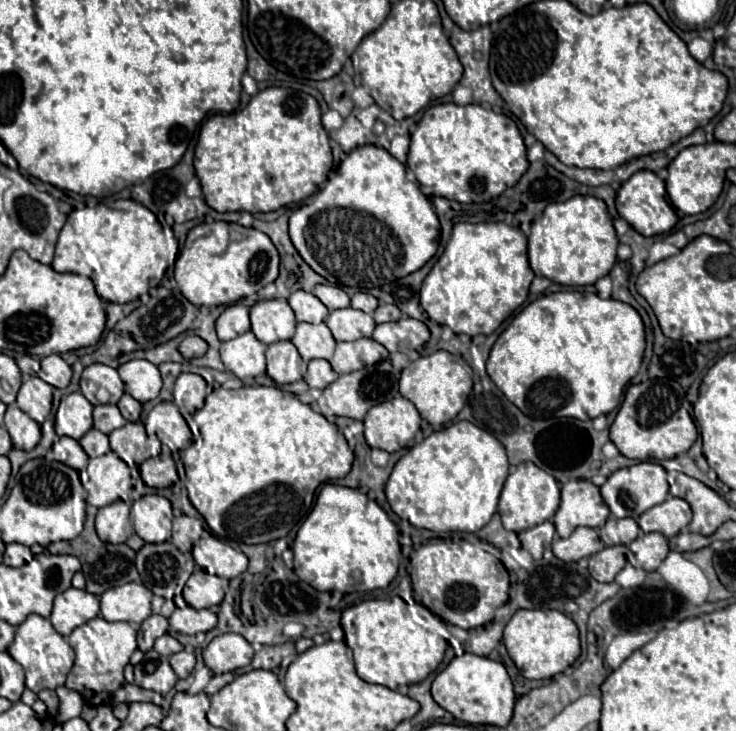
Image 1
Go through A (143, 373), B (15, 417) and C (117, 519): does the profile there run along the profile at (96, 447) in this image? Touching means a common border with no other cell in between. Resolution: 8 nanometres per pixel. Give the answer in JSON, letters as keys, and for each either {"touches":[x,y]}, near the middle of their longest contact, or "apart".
{"A":"apart","B":"apart","C":"apart"}

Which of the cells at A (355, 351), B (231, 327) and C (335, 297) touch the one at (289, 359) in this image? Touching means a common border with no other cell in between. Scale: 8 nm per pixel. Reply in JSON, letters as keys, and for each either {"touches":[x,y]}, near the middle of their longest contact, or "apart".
{"A":"apart","B":"apart","C":"apart"}

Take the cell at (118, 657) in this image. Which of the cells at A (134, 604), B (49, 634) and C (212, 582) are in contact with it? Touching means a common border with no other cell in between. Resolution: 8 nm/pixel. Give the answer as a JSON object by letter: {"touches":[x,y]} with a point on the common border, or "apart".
{"A":{"touches":[117,620]},"B":{"touches":[73,660]},"C":"apart"}

